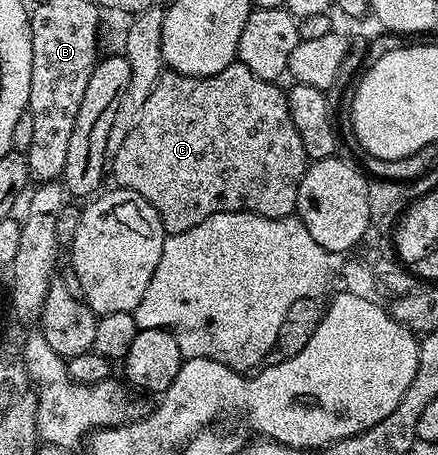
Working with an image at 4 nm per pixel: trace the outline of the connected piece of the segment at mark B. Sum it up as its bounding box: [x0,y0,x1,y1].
[24,19,100,183]

